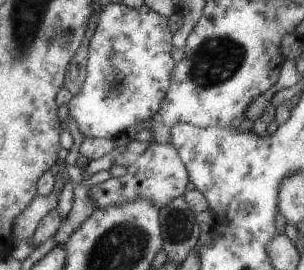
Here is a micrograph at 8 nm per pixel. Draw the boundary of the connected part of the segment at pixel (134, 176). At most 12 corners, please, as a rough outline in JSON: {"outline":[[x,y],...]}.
{"outline":[[148,142],[126,174],[88,188],[92,208],[183,194],[188,172],[170,143]]}

